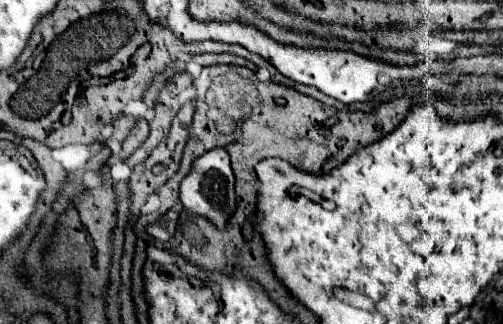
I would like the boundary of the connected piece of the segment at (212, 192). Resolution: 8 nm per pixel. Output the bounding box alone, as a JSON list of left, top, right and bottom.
[179,147,235,227]

